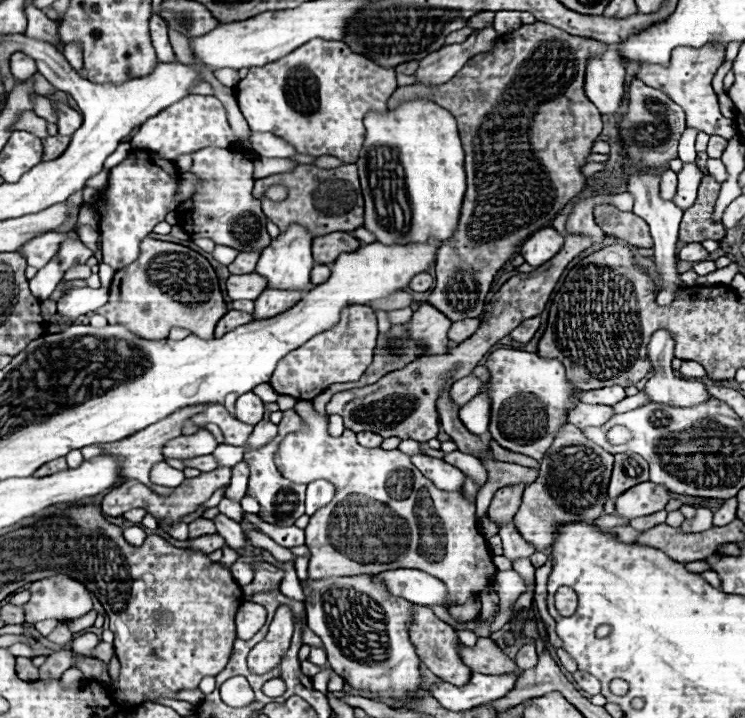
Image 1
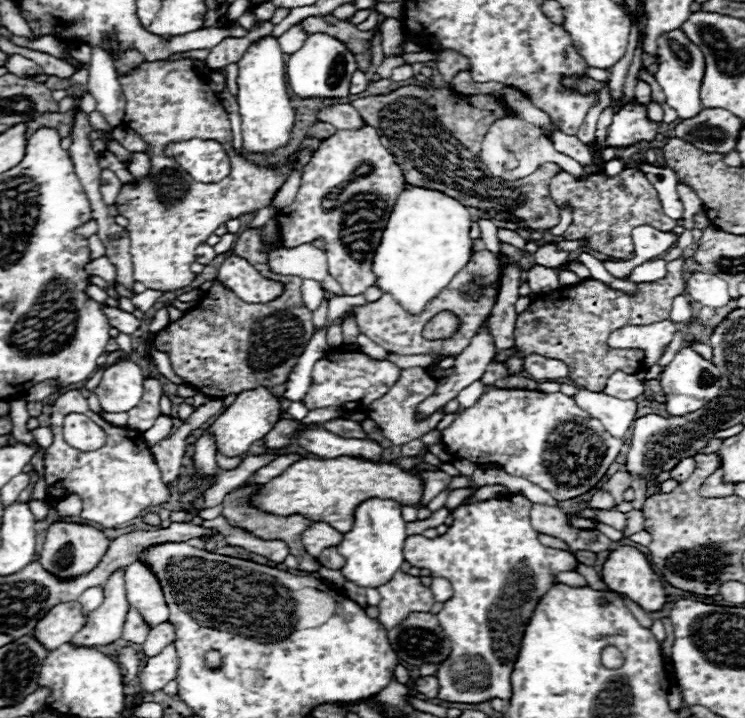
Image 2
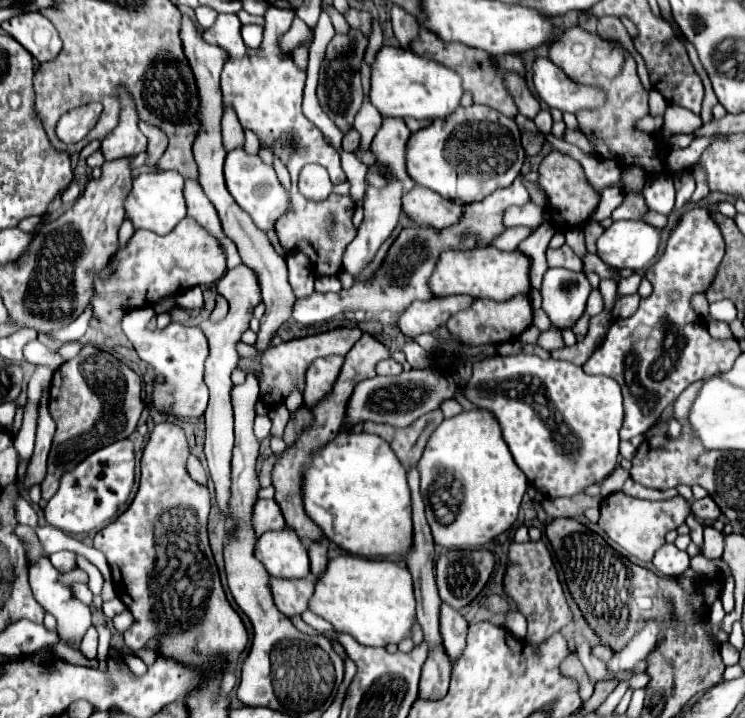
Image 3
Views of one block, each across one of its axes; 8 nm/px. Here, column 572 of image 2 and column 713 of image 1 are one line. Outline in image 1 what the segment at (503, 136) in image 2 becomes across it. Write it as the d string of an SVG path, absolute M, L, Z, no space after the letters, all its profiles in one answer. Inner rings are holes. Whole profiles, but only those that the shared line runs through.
M708 158L708 172L710 172L710 176L714 176L718 182L726 182L726 180L728 180L728 172L726 172L726 166L722 164L722 160Z

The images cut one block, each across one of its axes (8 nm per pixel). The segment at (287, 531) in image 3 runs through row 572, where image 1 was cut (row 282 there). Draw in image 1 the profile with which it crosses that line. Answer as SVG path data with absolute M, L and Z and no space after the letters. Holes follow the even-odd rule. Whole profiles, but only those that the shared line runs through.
M290 224L278 238L274 238L270 242L270 246L266 246L262 250L256 272L262 274L264 278L268 278L268 286L306 290L308 288L306 284L310 282L310 270L314 266L310 244L312 244L312 238L310 238L308 230L304 230L300 224Z

